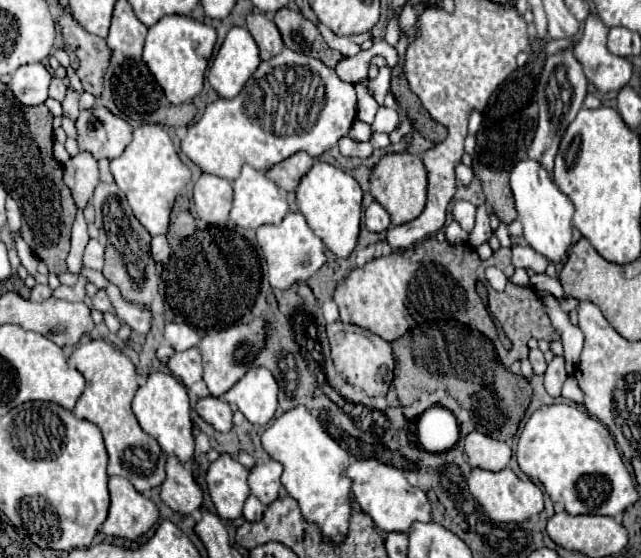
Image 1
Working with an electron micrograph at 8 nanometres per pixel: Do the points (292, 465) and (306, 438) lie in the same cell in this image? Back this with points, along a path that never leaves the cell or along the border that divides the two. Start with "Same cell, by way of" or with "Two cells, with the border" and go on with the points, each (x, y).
Same cell, by way of (293, 449)

